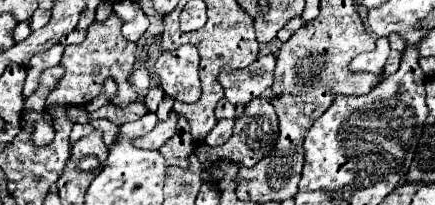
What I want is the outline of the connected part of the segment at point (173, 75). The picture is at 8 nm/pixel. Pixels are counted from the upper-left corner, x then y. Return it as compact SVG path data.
M182 45L174 51L164 51L154 65L158 85L172 99L194 103L200 97L198 63L200 55L194 45Z

